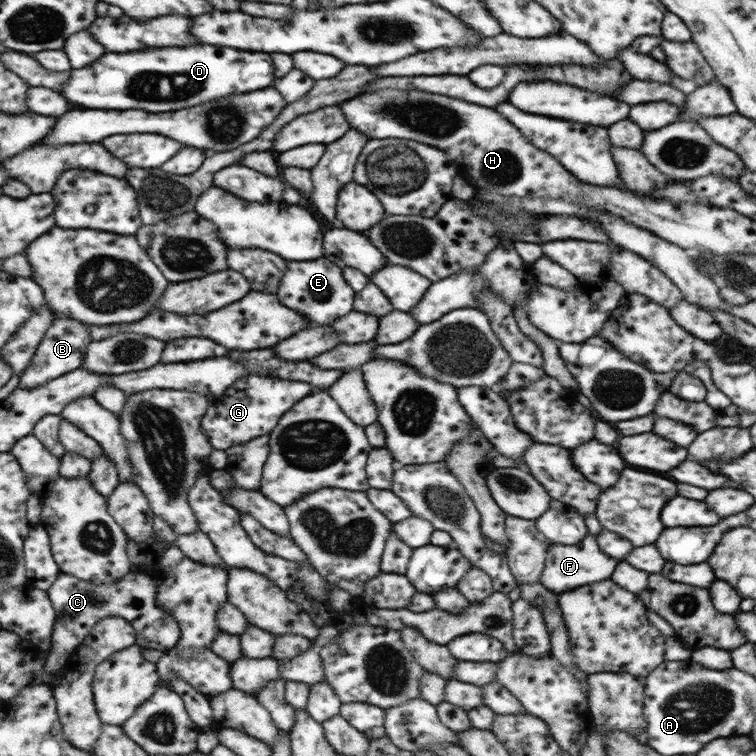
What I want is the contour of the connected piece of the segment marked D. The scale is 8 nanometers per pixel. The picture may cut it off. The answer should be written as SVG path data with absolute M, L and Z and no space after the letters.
M188 46L188 48L158 48L148 52L106 52L96 64L82 70L72 70L70 82L64 86L64 96L68 100L96 110L146 110L146 112L172 112L208 103L230 94L260 91L273 85L275 70L271 53L222 48L222 46Z

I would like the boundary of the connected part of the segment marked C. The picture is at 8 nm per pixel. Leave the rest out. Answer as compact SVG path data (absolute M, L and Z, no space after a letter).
M130 571L123 579L117 580L116 583L112 584L92 584L70 574L58 574L58 577L47 591L51 606L56 612L56 624L52 636L52 648L48 651L48 656L45 658L41 684L52 685L55 682L55 677L59 672L67 668L66 662L71 654L91 635L100 619L121 617L124 620L128 620L134 626L136 634L138 634L138 645L141 648L164 652L176 646L176 643L180 641L180 628L178 622L176 622L177 620L172 618L170 614L166 614L159 607L159 604L156 604L156 596L159 595L159 584L160 581L157 576L153 577L137 571Z

